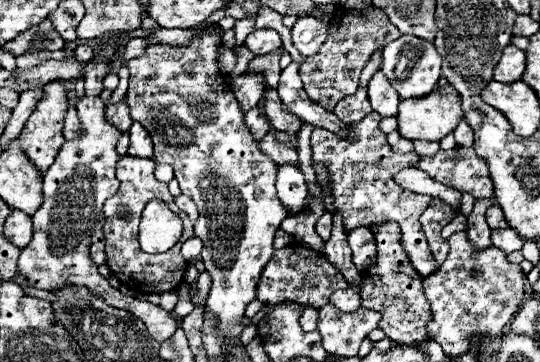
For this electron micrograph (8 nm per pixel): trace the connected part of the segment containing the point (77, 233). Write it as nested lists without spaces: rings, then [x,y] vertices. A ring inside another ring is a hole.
[[[108,40],[102,44],[98,60],[88,62],[88,72],[84,72],[86,96],[76,104],[82,132],[60,148],[54,164],[44,174],[44,202],[32,216],[34,238],[20,252],[18,272],[26,276],[28,284],[44,290],[60,288],[62,284],[84,284],[98,296],[102,296],[108,304],[124,308],[138,316],[146,324],[154,340],[166,342],[178,328],[178,320],[174,318],[174,314],[150,304],[148,300],[122,294],[120,290],[110,286],[110,282],[98,272],[98,266],[90,258],[90,234],[100,222],[104,202],[114,196],[120,186],[116,178],[116,162],[120,156],[114,148],[122,132],[112,122],[108,122],[104,112],[106,104],[98,96],[102,92],[102,80],[110,70],[108,62],[112,60],[112,56],[116,56],[116,48],[118,44],[114,40]]]

